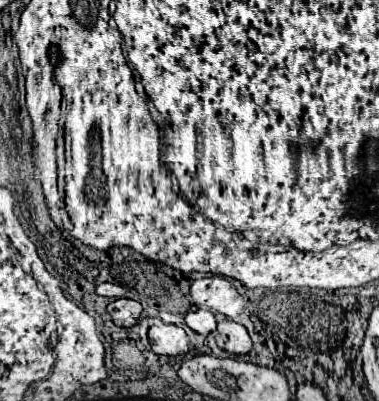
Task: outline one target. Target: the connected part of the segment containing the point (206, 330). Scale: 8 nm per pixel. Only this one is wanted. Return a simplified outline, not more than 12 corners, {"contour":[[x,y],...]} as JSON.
{"contour":[[207,308],[185,314],[185,324],[197,334],[215,330],[215,316]]}

